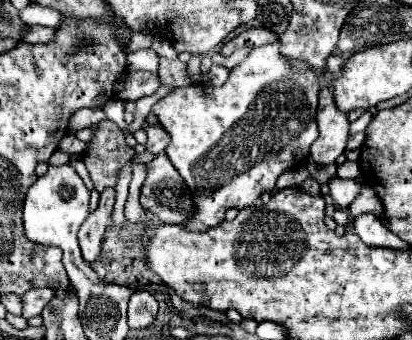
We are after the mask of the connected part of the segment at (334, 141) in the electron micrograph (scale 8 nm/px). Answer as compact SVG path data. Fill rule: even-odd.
M321 89L319 93L317 125L319 125L319 137L311 145L311 157L317 163L331 165L345 151L347 133L351 125L347 113L343 113L335 105L331 89Z

